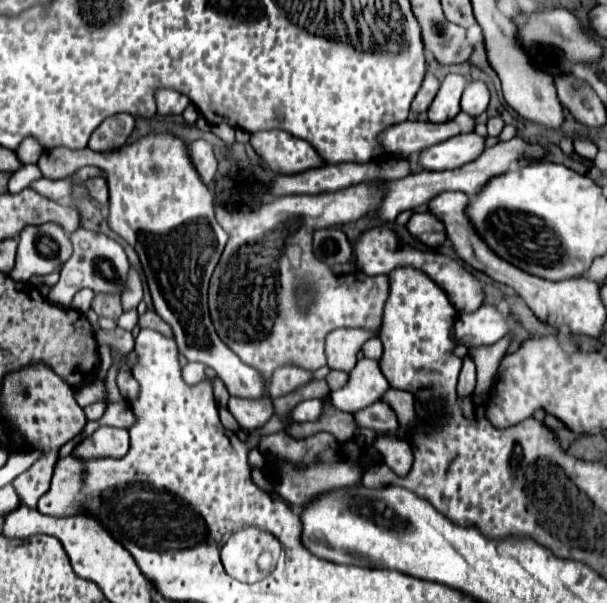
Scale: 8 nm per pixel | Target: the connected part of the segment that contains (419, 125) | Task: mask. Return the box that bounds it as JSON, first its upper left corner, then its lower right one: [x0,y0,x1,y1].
[379,113,475,157]

